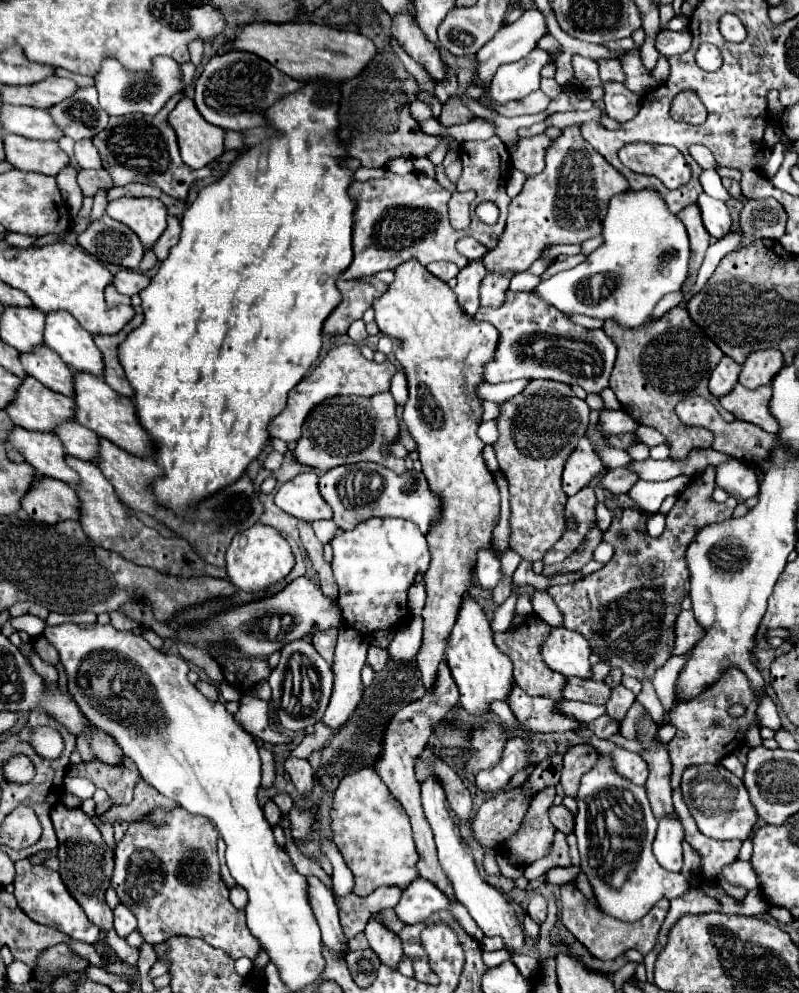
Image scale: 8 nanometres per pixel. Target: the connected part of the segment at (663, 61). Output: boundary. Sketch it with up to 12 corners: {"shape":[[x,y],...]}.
{"shape":[[659,54],[657,66],[651,74],[657,82],[669,76],[669,62],[665,54]]}

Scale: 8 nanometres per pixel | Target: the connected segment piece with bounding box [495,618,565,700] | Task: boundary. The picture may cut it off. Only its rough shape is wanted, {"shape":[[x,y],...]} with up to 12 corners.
{"shape":[[541,620],[495,634],[527,696],[559,700],[565,676],[547,668],[539,646],[549,634]]}

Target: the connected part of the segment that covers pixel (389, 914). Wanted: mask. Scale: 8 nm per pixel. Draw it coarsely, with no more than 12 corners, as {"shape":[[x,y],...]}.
{"shape":[[393,908],[381,912],[383,924],[399,934],[407,924],[397,920]]}

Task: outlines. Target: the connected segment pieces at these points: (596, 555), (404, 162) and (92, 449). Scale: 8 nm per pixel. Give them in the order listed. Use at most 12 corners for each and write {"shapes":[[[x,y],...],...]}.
{"shapes":[[[601,542],[593,552],[593,560],[601,564],[609,562],[613,548]],[[411,158],[389,160],[387,170],[405,176],[415,170]],[[75,420],[57,424],[69,456],[97,462],[99,436]]]}

